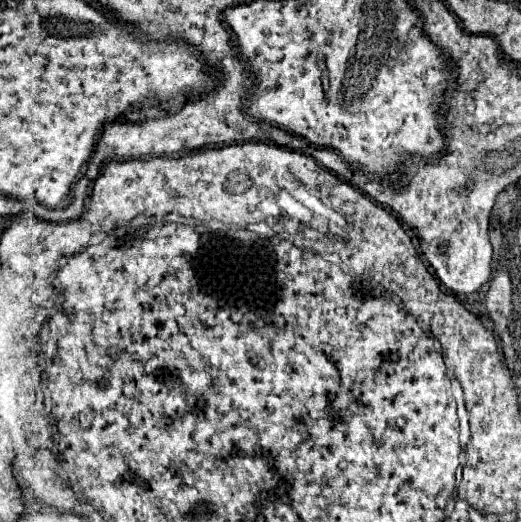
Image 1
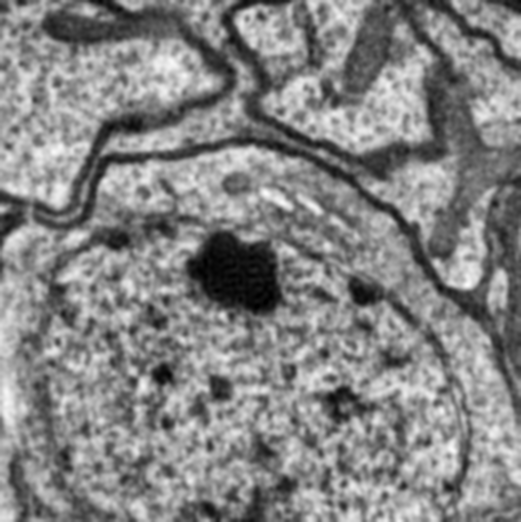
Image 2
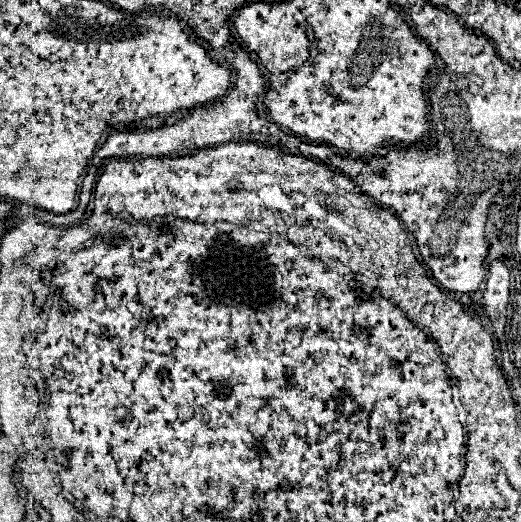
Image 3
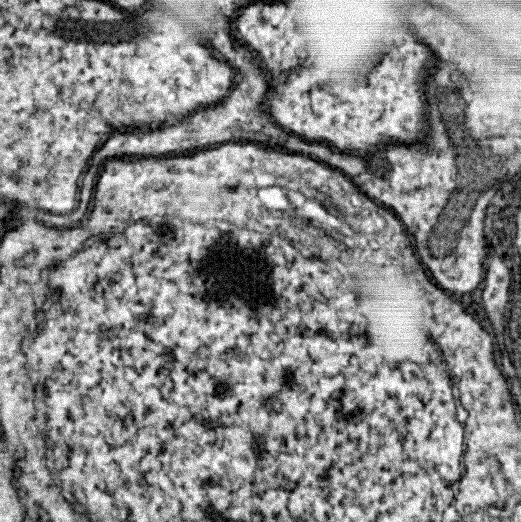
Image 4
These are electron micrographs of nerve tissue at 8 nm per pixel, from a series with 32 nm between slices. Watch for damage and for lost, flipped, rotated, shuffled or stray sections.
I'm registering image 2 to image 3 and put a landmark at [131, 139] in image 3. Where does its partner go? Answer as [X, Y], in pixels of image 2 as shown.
[131, 139]

